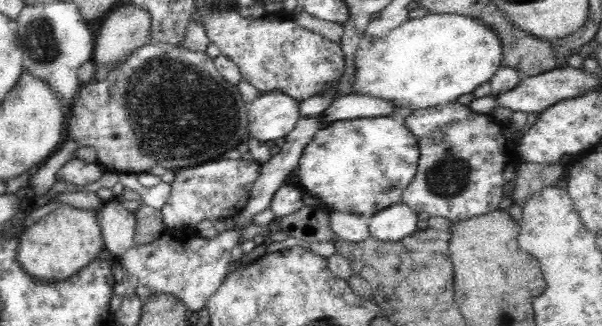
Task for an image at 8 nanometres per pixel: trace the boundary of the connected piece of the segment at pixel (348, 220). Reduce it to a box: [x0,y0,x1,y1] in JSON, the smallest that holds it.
[327,211,372,242]

